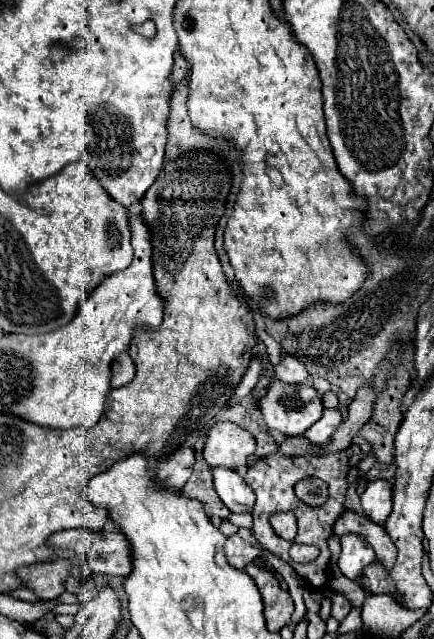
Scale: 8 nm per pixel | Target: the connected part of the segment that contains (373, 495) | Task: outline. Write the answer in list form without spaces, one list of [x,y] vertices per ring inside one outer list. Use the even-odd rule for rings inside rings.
[[[371,479],[367,483],[365,493],[361,495],[361,505],[365,515],[383,525],[391,513],[391,505],[393,505],[393,487],[389,481],[385,479]]]

